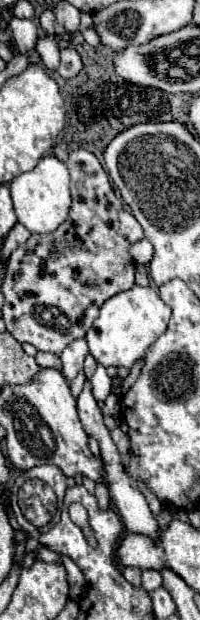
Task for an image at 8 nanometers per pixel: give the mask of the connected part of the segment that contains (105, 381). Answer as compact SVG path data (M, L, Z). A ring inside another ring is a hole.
M98 364L98 368L96 368L94 376L90 378L90 382L92 382L94 398L96 398L98 402L104 402L106 396L110 394L110 390L112 390L112 380L110 380L110 376L106 374L106 368L104 368L102 364Z

